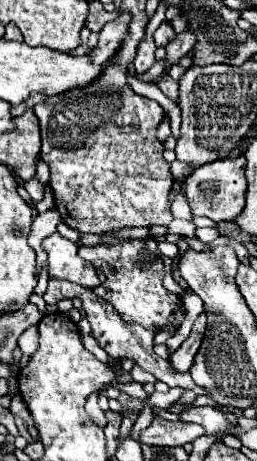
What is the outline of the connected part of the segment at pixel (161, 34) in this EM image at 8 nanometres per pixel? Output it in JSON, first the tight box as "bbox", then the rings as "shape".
{"bbox":[155,22,175,46],"shape":[[[163,22],[163,24],[155,30],[155,44],[157,44],[157,46],[167,46],[171,40],[175,40],[175,32],[173,32],[171,24]]]}

